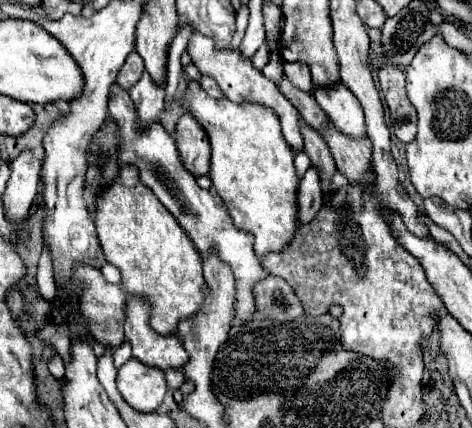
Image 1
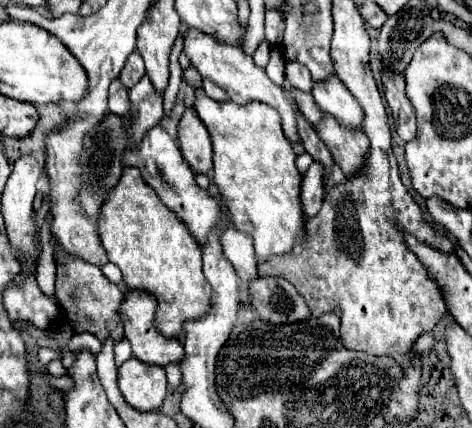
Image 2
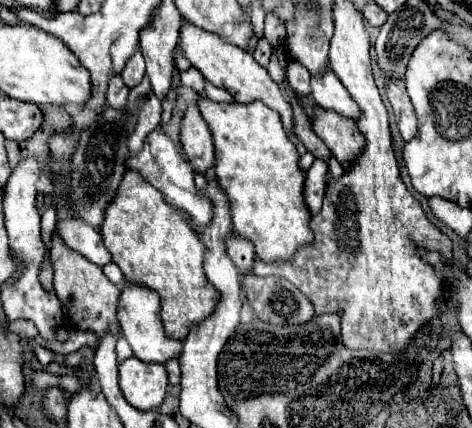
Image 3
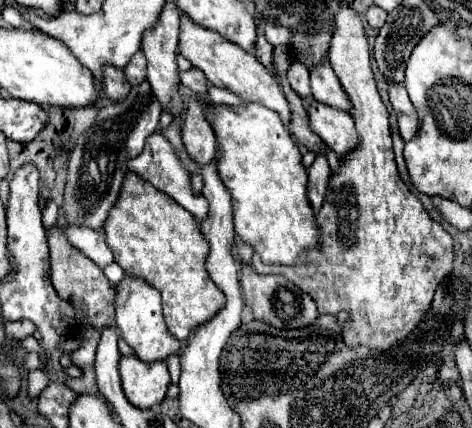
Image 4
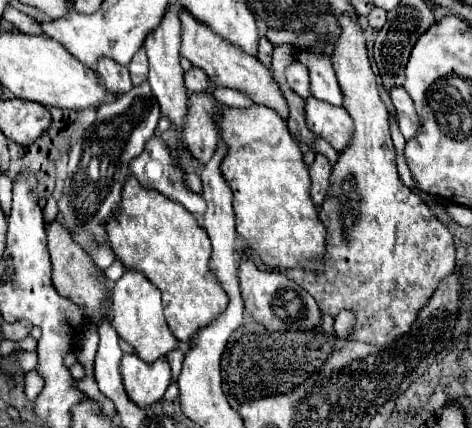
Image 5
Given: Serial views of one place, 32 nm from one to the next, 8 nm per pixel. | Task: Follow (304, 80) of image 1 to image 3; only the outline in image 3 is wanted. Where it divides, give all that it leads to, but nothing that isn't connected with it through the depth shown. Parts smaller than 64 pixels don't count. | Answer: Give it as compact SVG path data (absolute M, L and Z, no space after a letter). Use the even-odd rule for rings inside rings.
M290 62L286 68L286 78L288 84L292 86L292 90L300 96L308 96L310 94L310 72L300 64L300 62Z

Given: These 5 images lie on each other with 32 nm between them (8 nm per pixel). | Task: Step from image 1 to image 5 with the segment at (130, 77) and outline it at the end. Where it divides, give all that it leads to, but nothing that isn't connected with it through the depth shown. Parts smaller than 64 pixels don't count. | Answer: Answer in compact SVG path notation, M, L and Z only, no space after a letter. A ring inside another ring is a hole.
M140 48L136 52L136 56L132 58L132 62L128 64L128 70L132 74L134 86L140 86L142 82L146 82L146 78L148 78L148 56L146 56L144 48Z

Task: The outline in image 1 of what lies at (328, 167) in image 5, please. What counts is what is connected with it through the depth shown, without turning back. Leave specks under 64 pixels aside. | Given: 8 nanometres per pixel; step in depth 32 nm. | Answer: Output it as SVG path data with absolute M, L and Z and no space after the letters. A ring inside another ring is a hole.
M312 166L306 170L306 174L300 180L298 204L300 204L300 214L298 214L300 224L310 222L324 204L324 192L320 188L320 172L316 172L316 168Z

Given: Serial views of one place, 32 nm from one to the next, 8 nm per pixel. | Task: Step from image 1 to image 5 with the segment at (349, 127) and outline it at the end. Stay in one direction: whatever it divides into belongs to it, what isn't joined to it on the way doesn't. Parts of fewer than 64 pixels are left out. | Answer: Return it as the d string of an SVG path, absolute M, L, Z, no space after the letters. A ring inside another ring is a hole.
M302 50L298 54L298 62L310 68L312 96L328 104L342 106L342 94L340 94L338 80L334 76L334 66L330 56L314 52L314 50Z

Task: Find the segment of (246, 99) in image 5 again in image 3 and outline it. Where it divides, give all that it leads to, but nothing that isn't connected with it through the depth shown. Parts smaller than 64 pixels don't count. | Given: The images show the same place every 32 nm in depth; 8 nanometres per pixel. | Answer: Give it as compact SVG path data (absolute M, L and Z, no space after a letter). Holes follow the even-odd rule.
M206 82L206 96L212 100L212 102L226 102L226 104L236 104L236 100L232 98L232 94L224 88L216 88L214 84Z

